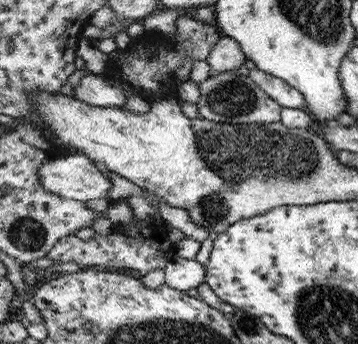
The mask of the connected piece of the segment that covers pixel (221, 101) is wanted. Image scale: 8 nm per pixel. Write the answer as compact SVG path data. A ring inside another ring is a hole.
M219 72L216 76L209 76L199 84L200 98L196 103L200 117L217 123L241 124L241 123L275 123L279 122L282 116L282 108L277 101L269 97L268 93L260 88L251 77L237 75L233 72Z

